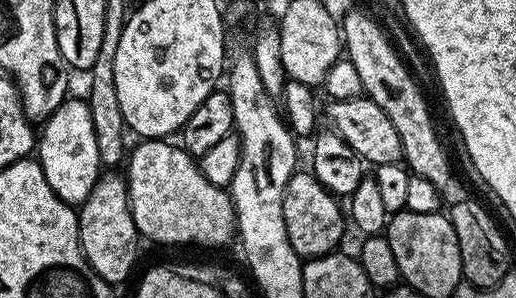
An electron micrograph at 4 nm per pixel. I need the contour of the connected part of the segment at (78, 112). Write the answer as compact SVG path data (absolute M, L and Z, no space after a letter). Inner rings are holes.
M66 98L65 102L51 113L39 131L35 155L41 164L47 185L55 189L57 196L70 205L80 205L102 174L99 161L99 145L95 145L95 121L91 121L91 109L84 98Z

